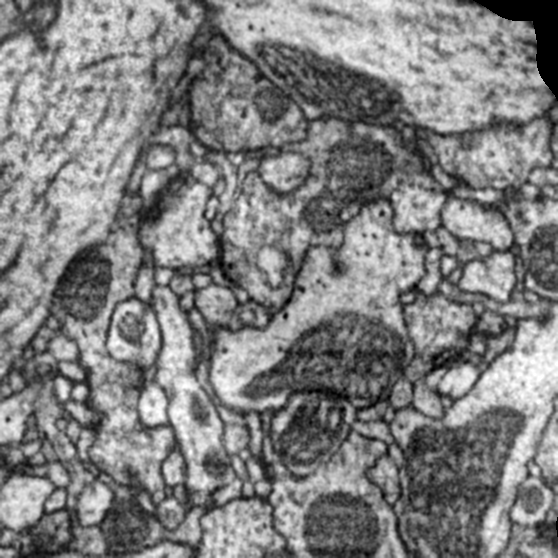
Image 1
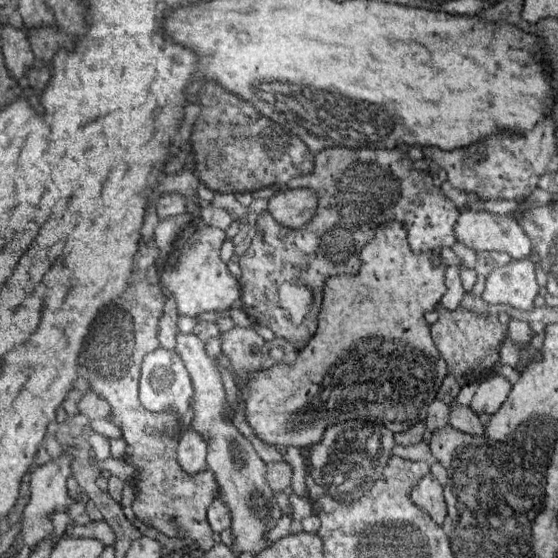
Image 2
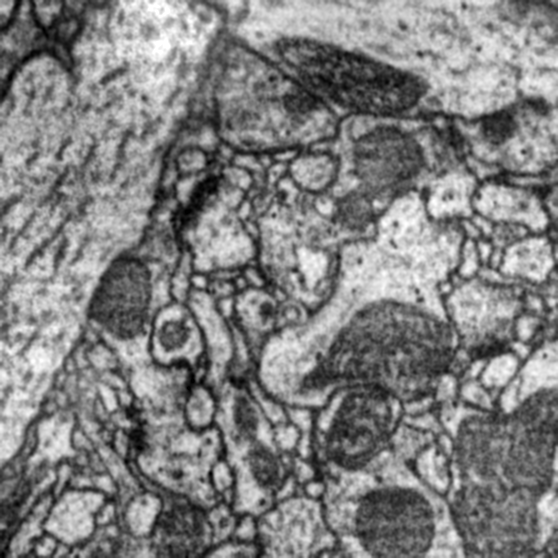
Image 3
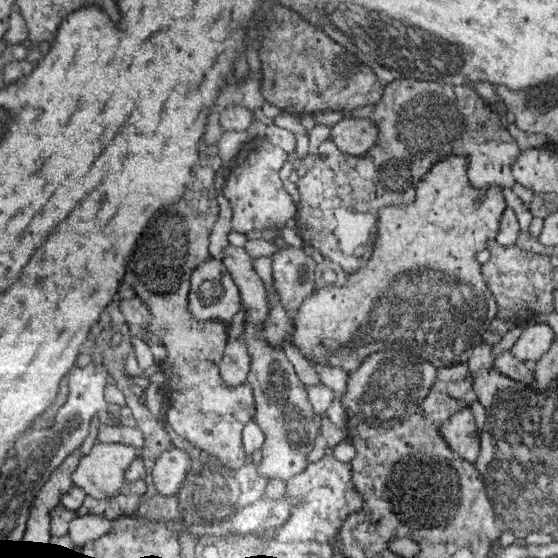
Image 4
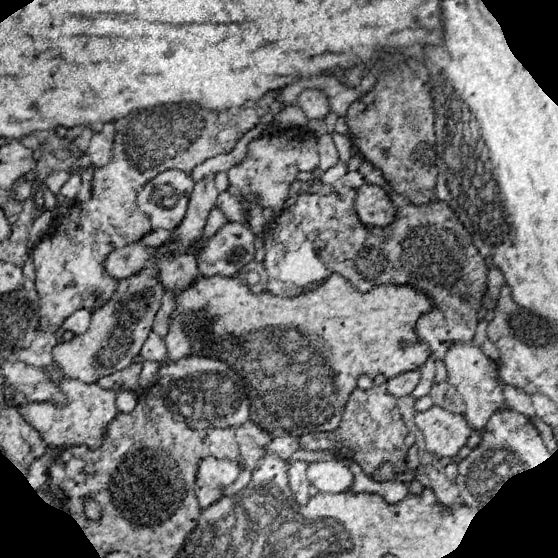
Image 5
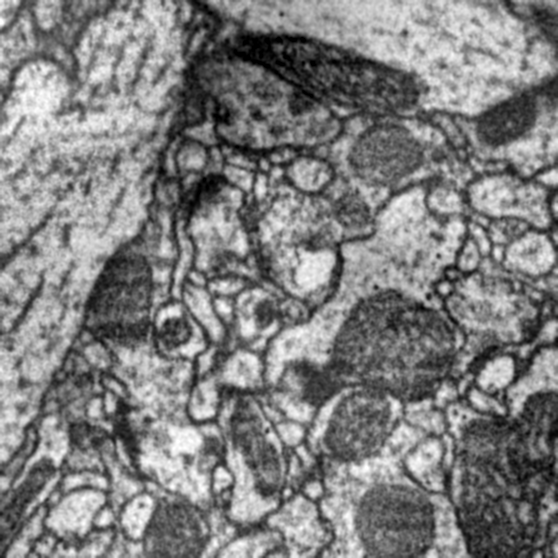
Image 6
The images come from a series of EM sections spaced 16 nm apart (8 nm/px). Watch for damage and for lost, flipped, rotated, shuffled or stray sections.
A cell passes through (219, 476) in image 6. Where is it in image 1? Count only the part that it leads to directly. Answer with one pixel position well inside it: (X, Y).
(174, 471)

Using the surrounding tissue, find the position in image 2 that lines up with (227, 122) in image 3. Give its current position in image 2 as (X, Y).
(204, 163)

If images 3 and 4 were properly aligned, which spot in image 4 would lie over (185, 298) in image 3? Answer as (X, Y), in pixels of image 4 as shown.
(223, 256)

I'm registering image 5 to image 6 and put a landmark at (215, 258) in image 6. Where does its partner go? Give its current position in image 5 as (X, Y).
(248, 182)

